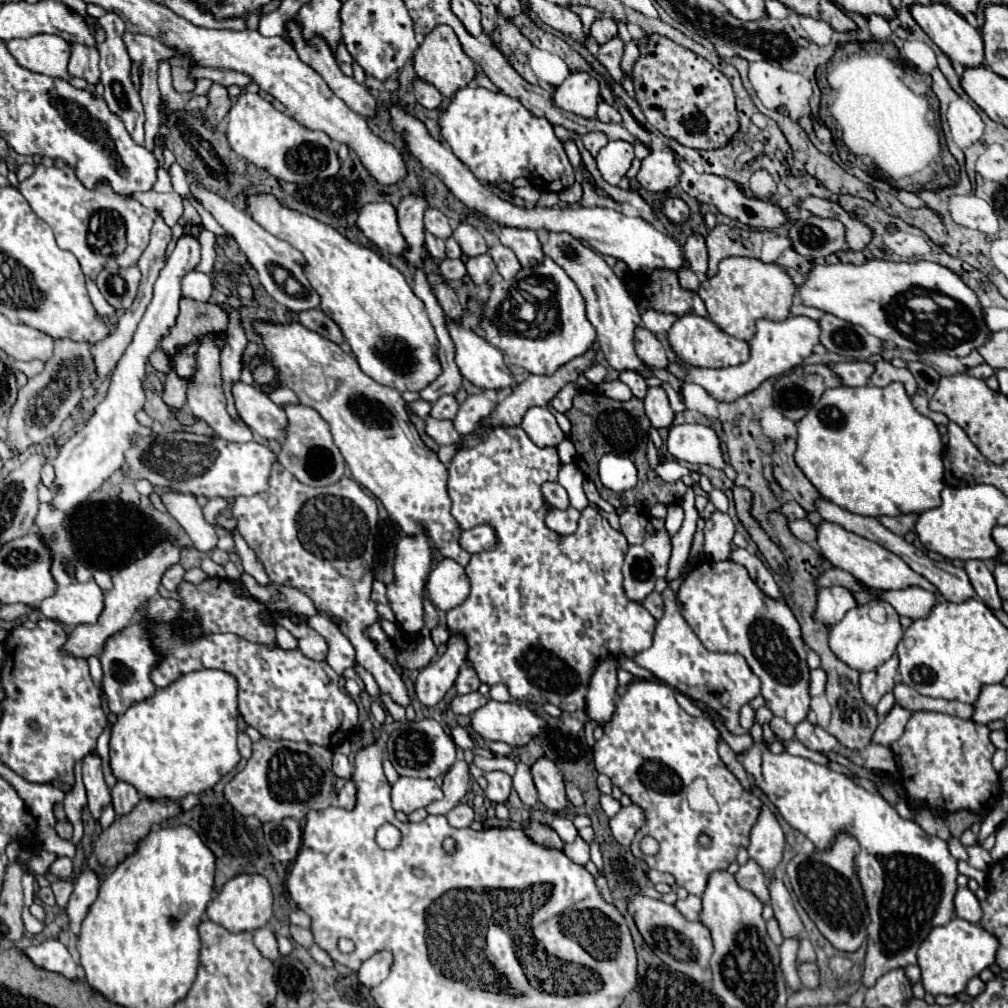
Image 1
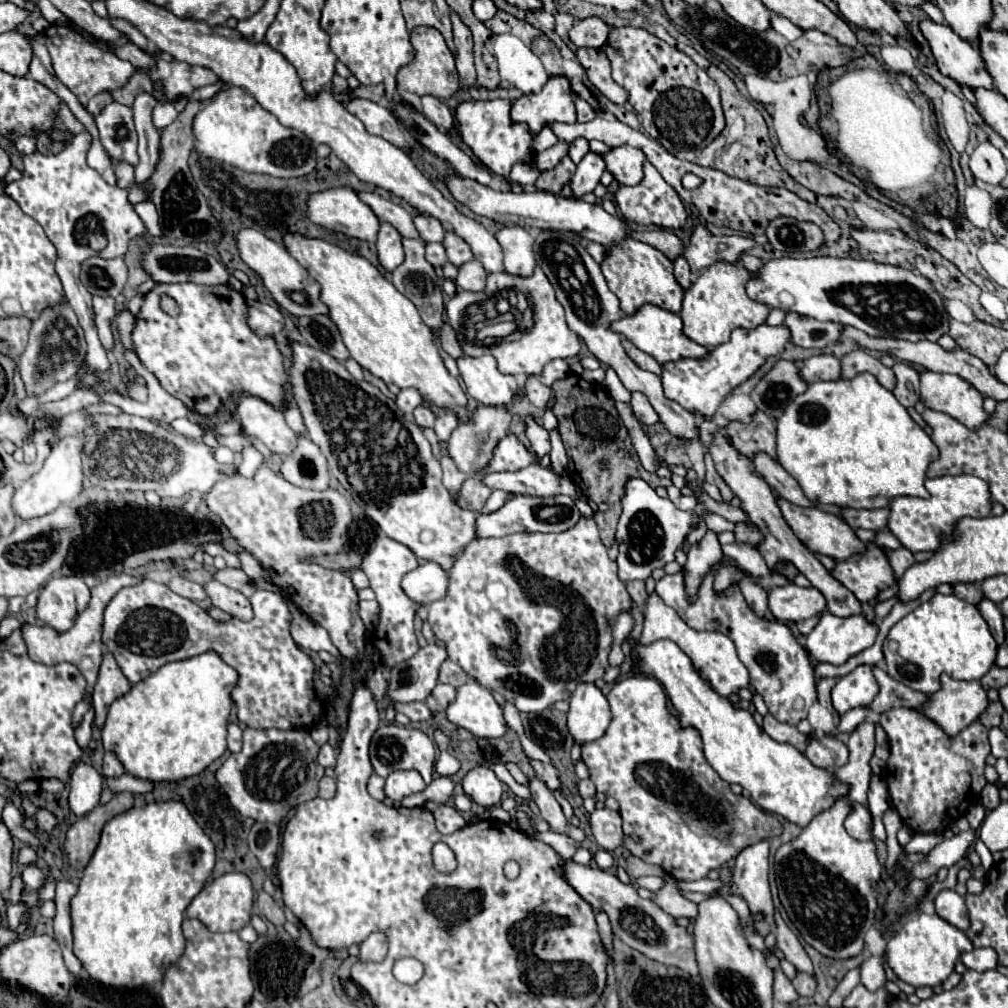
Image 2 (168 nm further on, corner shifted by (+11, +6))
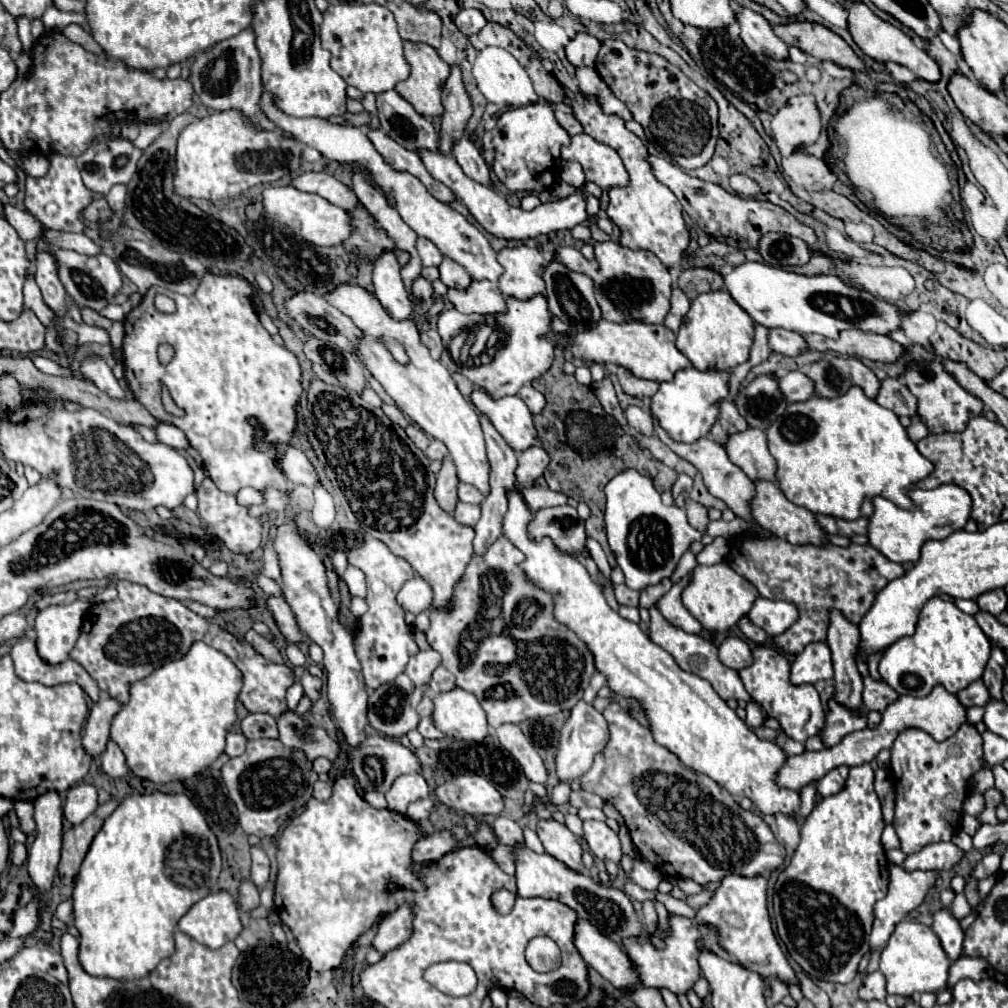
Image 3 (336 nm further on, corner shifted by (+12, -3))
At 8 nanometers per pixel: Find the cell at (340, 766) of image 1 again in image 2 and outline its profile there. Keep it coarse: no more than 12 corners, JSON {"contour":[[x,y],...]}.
{"contour":[[329,743],[319,749],[323,767],[335,765],[335,749]]}

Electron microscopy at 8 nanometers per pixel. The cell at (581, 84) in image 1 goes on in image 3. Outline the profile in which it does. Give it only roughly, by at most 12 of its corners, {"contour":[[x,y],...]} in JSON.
{"contour":[[550,104],[506,110],[484,158],[512,192],[558,180],[570,134]]}

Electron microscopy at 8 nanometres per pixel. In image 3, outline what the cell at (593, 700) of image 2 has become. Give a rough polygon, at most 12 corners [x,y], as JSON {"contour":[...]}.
{"contour":[[580,700],[560,732],[556,772],[572,782],[610,740],[602,712]]}

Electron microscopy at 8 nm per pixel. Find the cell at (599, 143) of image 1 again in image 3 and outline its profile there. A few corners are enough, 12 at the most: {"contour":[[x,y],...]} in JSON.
{"contour":[[564,162],[560,178],[576,188],[584,180],[580,164]]}

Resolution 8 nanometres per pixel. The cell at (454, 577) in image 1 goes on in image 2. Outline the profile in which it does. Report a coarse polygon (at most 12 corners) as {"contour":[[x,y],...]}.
{"contour":[[421,563],[403,577],[411,601],[429,605],[447,591],[447,573]]}

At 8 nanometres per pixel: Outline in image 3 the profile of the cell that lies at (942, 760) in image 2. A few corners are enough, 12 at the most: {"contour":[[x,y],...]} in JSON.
{"contour":[[964,724],[918,728],[890,748],[902,852],[952,838],[986,766]]}

